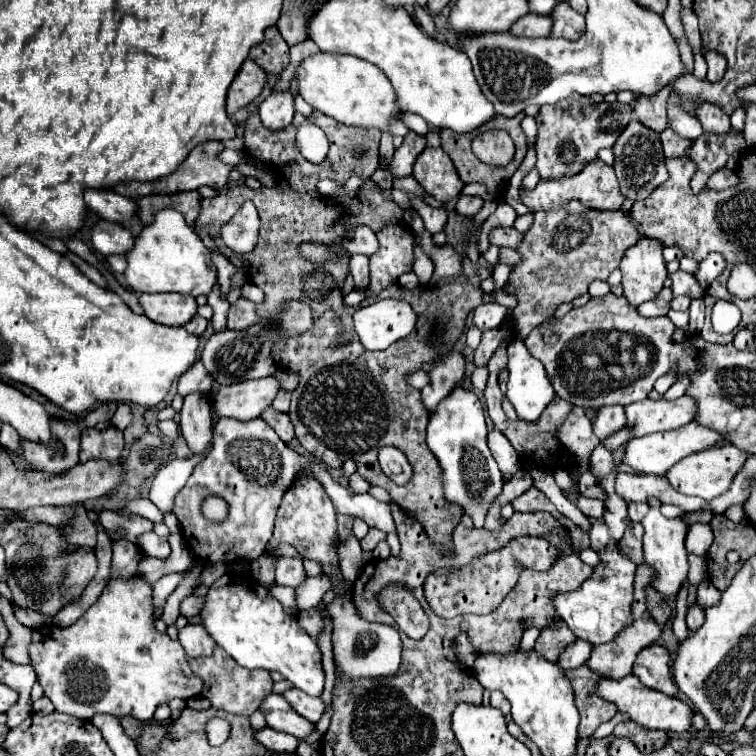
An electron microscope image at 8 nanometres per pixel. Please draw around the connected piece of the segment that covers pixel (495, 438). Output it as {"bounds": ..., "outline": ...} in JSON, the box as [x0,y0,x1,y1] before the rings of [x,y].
{"bounds":[488,429,522,473],"outline":[[[498,429],[488,431],[488,447],[502,473],[516,473],[522,469],[514,447],[510,445],[510,441],[506,439],[506,435],[502,431],[498,431]]]}

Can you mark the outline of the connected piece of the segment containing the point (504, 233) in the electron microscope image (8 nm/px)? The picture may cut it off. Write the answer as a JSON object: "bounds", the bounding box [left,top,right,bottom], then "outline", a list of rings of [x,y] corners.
{"bounds":[490,229,522,249],"outline":[[[494,229],[490,233],[490,243],[498,247],[512,247],[516,249],[522,243],[522,233],[516,229]]]}

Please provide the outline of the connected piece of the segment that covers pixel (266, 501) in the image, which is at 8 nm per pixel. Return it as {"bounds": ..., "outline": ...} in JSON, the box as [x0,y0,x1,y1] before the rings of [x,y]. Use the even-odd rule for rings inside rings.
{"bounds":[174,417,396,563],"outline":[[[220,417],[214,425],[214,447],[204,461],[194,467],[184,489],[176,495],[174,515],[178,517],[184,537],[190,549],[212,561],[234,563],[240,559],[254,561],[268,545],[274,527],[276,509],[284,493],[294,485],[298,477],[314,477],[322,483],[326,495],[332,499],[336,513],[358,517],[370,527],[376,527],[384,533],[396,531],[390,503],[378,501],[370,493],[354,493],[348,487],[342,487],[322,463],[312,461],[310,457],[300,455],[290,449],[264,419],[238,421],[230,417]],[[206,497],[222,497],[228,503],[228,515],[224,521],[208,521],[202,515],[202,503]]]}

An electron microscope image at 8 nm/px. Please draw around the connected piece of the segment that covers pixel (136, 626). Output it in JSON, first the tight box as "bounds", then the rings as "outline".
{"bounds":[28,541,204,721],"outline":[[[114,541],[112,551],[114,555],[112,555],[110,581],[100,599],[76,623],[68,627],[44,625],[34,629],[28,655],[38,675],[38,683],[44,689],[44,695],[54,703],[58,713],[66,713],[84,721],[90,721],[96,713],[106,713],[112,717],[130,715],[134,719],[152,719],[158,705],[168,703],[176,697],[180,699],[196,697],[202,693],[204,683],[190,669],[182,645],[178,641],[172,641],[166,633],[158,633],[154,627],[152,585],[144,581],[138,569],[142,551],[128,541]]]}

